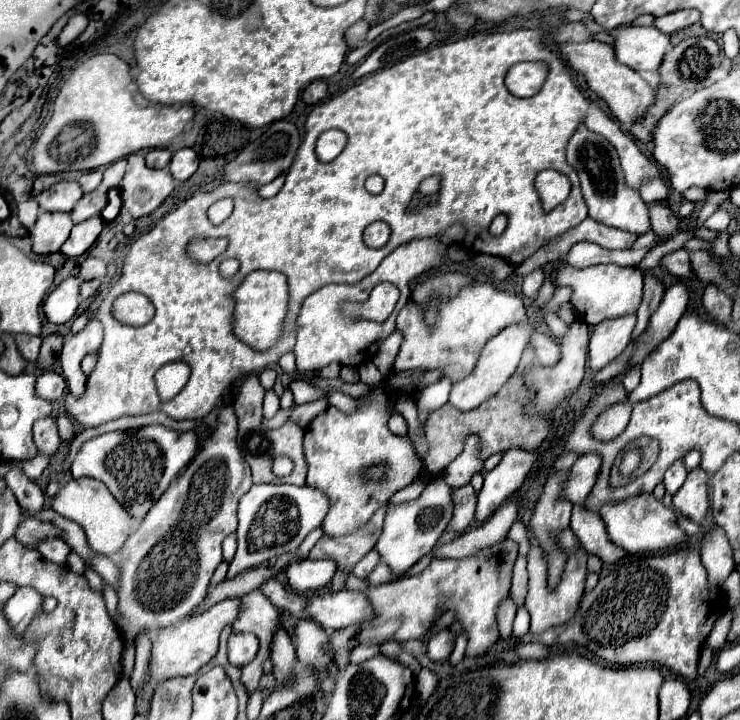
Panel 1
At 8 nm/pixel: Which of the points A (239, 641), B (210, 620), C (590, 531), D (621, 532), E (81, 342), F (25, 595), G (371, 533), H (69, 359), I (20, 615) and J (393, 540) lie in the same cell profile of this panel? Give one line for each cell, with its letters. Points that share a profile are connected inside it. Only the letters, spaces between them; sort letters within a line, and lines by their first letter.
A
B
C
D
E H
F I
G
J

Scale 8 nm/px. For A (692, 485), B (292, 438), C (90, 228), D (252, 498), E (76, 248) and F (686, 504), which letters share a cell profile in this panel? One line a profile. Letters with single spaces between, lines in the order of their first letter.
A F
B
C E
D

